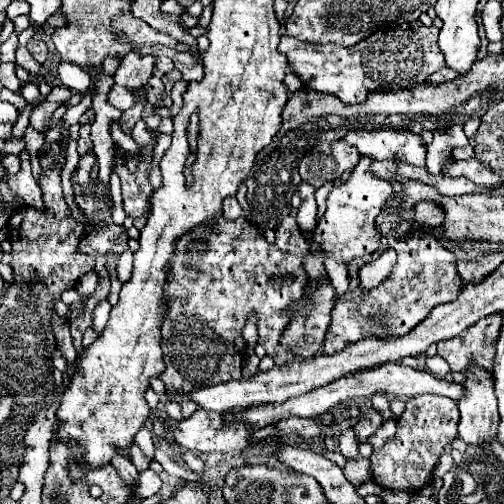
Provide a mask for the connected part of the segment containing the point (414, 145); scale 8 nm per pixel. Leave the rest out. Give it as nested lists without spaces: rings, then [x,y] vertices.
[[[352,130],[344,136],[362,156],[376,160],[404,160],[416,166],[426,166],[426,144],[420,134],[408,130]]]

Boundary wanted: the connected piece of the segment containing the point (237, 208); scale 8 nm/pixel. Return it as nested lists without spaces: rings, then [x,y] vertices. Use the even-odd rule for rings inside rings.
[[[230,196],[228,200],[224,200],[224,204],[222,204],[222,214],[224,214],[224,218],[228,218],[228,220],[236,220],[236,218],[242,214],[242,206],[238,204],[236,196]]]

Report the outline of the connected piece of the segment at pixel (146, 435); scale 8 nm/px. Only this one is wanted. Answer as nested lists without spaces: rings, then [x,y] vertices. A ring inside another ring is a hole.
[[[140,428],[140,432],[136,434],[136,440],[134,440],[134,442],[142,448],[142,452],[144,452],[146,456],[154,458],[154,440],[152,440],[152,432],[150,432],[150,430]]]

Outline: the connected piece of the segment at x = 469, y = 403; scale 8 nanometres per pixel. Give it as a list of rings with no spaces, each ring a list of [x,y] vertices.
[[[468,368],[466,380],[462,382],[466,394],[458,400],[458,408],[460,408],[460,424],[458,424],[458,432],[460,438],[470,444],[470,446],[482,446],[486,442],[490,442],[496,436],[498,430],[498,404],[496,404],[496,396],[494,396],[494,384],[492,384],[492,376],[488,376],[488,372],[484,372],[484,368]]]

